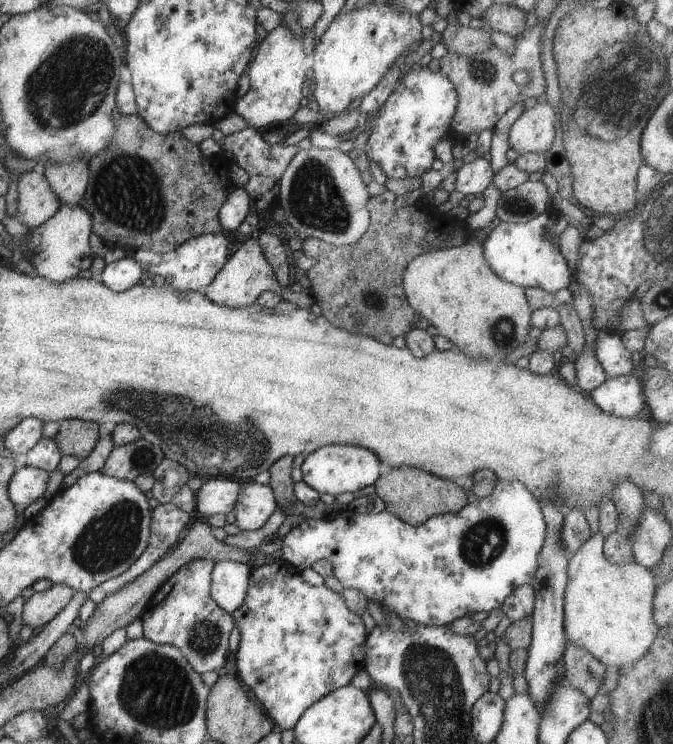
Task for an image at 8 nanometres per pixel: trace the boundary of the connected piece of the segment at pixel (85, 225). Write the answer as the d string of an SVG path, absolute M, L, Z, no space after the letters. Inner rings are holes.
M71 204L60 205L53 216L28 231L25 240L19 244L21 256L35 269L35 277L45 278L51 283L65 282L77 272L88 269L93 262L94 256L88 243L91 228L91 219L83 208Z

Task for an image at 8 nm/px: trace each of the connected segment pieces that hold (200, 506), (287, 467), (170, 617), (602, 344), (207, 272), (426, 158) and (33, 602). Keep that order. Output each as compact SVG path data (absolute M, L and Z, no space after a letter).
M225 477L204 478L195 493L195 510L203 516L221 515L234 510L240 483Z
M281 456L269 466L269 488L273 491L275 502L278 508L283 510L285 515L301 515L303 505L293 494L293 480L291 480L291 468L293 468L293 457Z
M199 559L185 562L153 592L149 602L144 604L138 619L143 626L143 636L154 643L168 644L177 648L187 659L189 666L197 672L217 671L227 660L229 654L229 632L233 619L225 610L219 608L210 596L212 560Z
M599 329L596 332L594 355L607 378L629 375L633 362L630 352L621 344L620 335L615 331Z
M225 232L221 234L201 234L186 240L183 244L165 254L155 254L151 250L139 249L135 251L132 259L152 275L157 274L164 278L167 286L183 290L183 292L203 291L213 280L213 277L221 270L222 264L227 260L227 244L229 235Z
M414 63L403 77L395 82L393 90L385 102L375 112L359 119L357 129L349 135L350 141L359 130L367 129L370 134L366 140L365 154L374 162L387 179L420 177L430 169L435 158L435 144L450 130L457 99L455 90L445 74L431 72L427 66Z
M51 584L47 590L34 592L22 604L21 624L36 632L63 610L73 594L75 590L65 584Z

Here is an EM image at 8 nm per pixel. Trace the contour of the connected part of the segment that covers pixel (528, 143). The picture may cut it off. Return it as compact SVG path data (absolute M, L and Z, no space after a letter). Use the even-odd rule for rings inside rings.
M547 103L525 109L509 128L507 144L517 154L544 154L555 136L555 112Z

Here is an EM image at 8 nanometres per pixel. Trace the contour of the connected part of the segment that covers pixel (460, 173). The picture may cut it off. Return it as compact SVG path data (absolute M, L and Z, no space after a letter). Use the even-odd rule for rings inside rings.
M483 157L463 163L455 174L455 190L465 196L473 196L473 194L477 196L489 184L492 174L489 161Z

